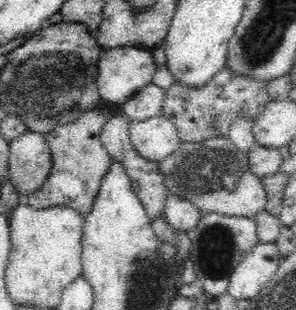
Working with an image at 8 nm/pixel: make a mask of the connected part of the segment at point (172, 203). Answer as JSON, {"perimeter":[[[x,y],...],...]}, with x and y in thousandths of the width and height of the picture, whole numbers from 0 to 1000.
{"perimeter":[[[595,623],[564,639],[551,687],[574,732],[622,748],[655,739],[686,700],[679,671],[662,655],[645,655]]]}

